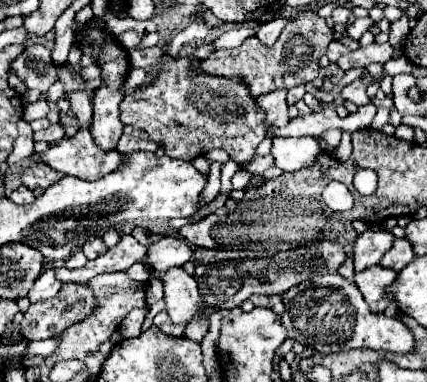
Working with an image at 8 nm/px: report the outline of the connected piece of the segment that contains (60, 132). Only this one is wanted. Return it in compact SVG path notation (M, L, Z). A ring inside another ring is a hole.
M60 123L34 133L34 141L48 141L48 143L58 143L58 141L62 141L62 137L64 137L64 129Z

